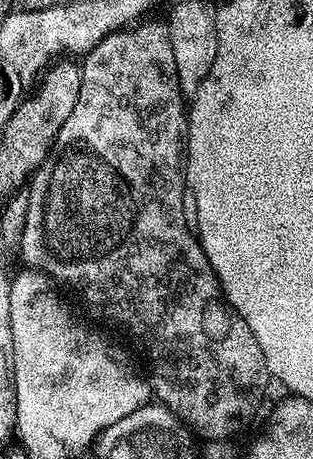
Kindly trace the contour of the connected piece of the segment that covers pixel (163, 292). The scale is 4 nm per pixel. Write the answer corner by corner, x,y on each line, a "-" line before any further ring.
140,26
122,28
115,34
108,34
102,42
95,44
93,50
84,55
80,63
81,83
75,108
71,108
71,116
67,116
63,128
59,128
59,136
53,141
53,148
46,156
45,163
39,167
27,186
30,204
19,252
25,257
26,267
38,268
54,280
62,278
73,286
85,286
86,300
111,325
126,330
130,340
141,345
142,352
149,357
147,378
160,405
167,407
179,421
184,422
198,439
229,440
232,439
232,434
239,433
256,416
257,409
265,398
265,389
268,388
269,382
271,383
271,375
267,360
263,356
263,348
259,348
259,340
255,340
251,328
247,328
245,321
225,301
217,274
211,268
201,247
201,239
195,233
190,219
189,222
185,219
187,183
183,159
187,141
187,98
180,90
168,29
156,30
153,26

